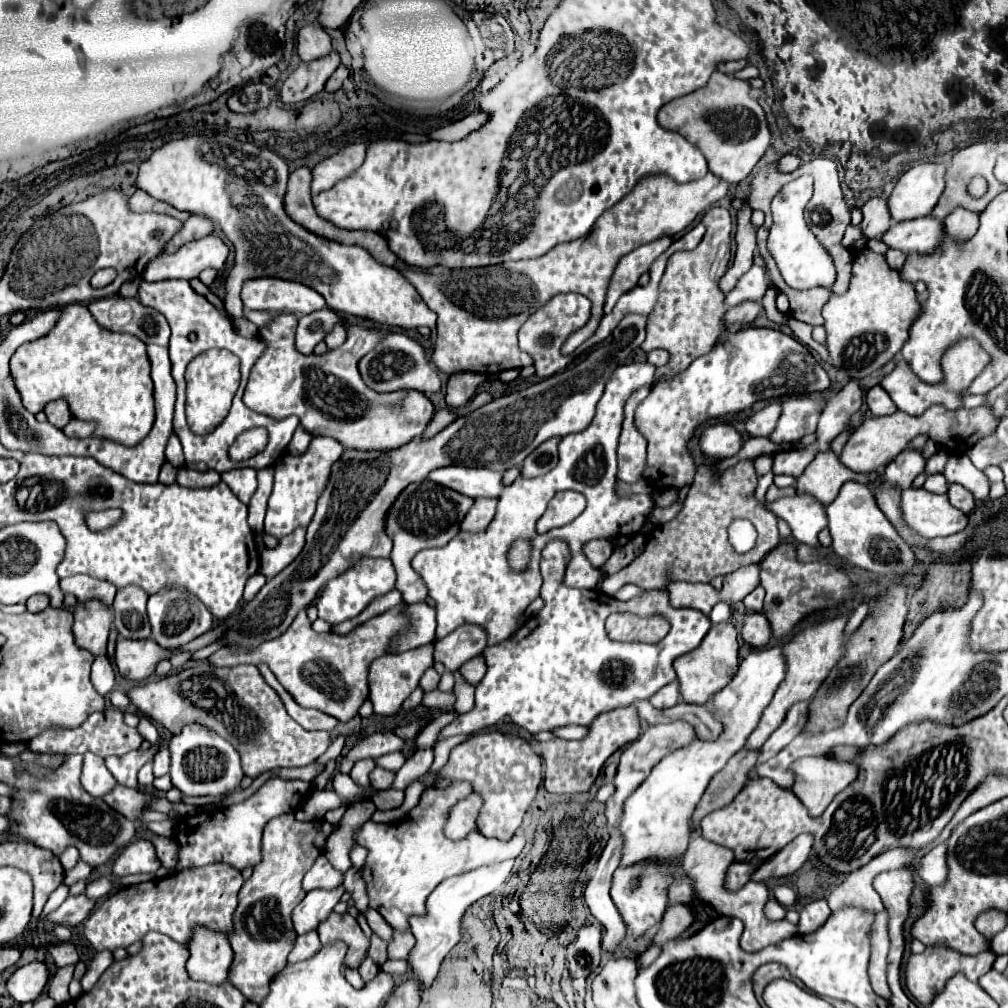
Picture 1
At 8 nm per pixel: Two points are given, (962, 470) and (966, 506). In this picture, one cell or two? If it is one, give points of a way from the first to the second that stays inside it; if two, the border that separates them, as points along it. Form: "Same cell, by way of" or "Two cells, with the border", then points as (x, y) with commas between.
Two cells, with the border (948, 483), (957, 483), (965, 486), (965, 488), (968, 491), (971, 491), (974, 494), (974, 497), (976, 498), (976, 501), (978, 503)

